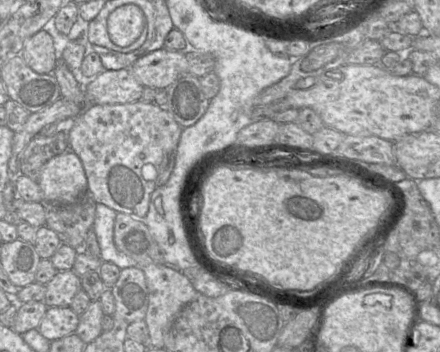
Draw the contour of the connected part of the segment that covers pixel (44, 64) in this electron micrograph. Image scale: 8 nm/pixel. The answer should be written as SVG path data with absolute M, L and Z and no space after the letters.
M41 29L24 43L21 56L39 74L53 73L57 65L54 41L47 29Z

